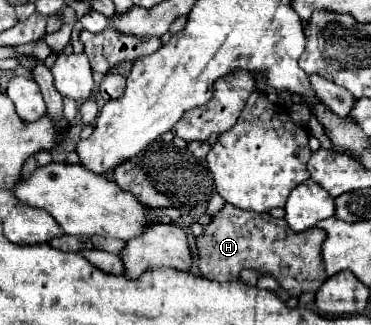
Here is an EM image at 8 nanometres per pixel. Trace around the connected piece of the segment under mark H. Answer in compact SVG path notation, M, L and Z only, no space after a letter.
M224 205L224 209L212 217L210 225L204 227L204 235L196 237L196 249L198 249L198 265L200 271L206 279L212 281L238 281L240 271L244 269L254 269L258 275L272 275L280 287L290 295L290 297L300 297L306 291L318 291L320 285L328 279L322 263L322 243L326 239L324 229L306 229L306 233L294 233L288 225L286 219L274 219L268 213L254 213L254 211L242 211L236 209L234 205Z

